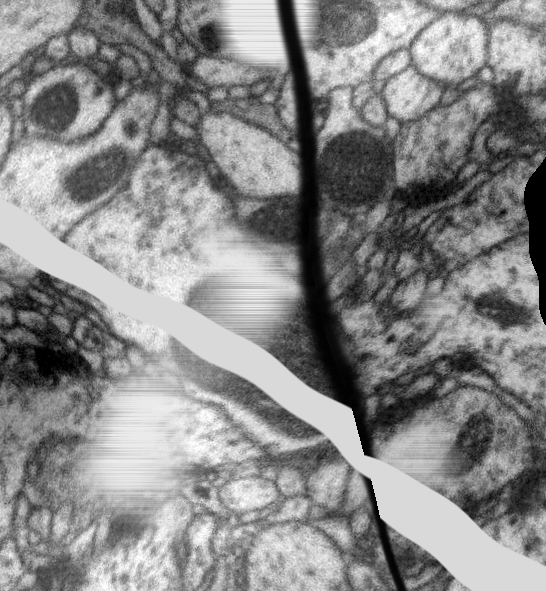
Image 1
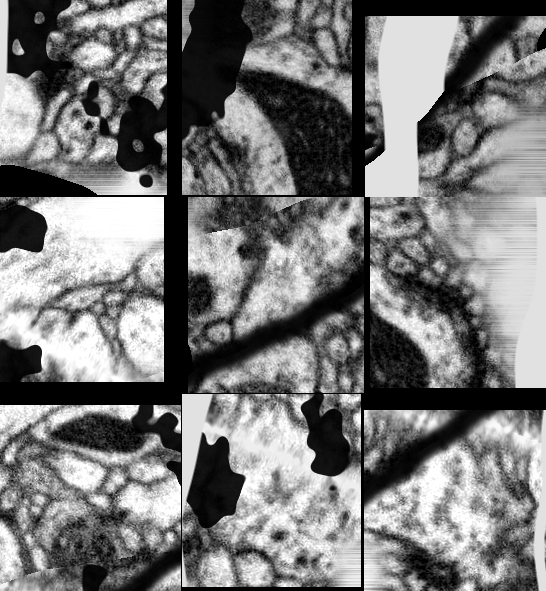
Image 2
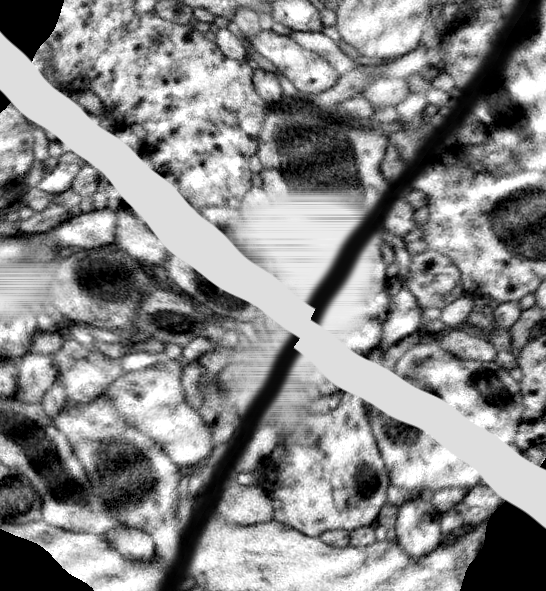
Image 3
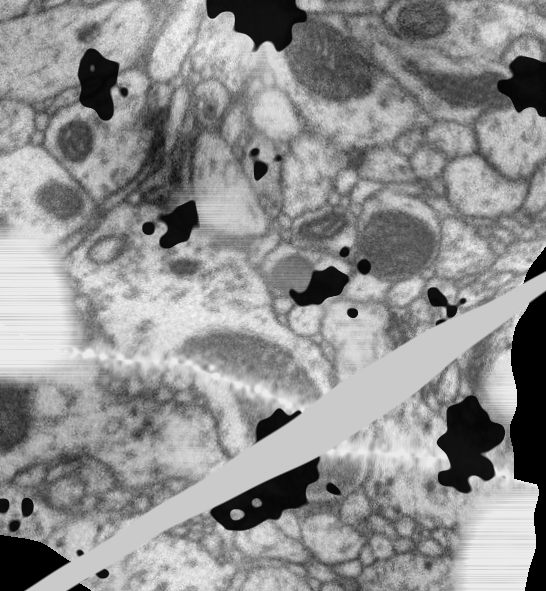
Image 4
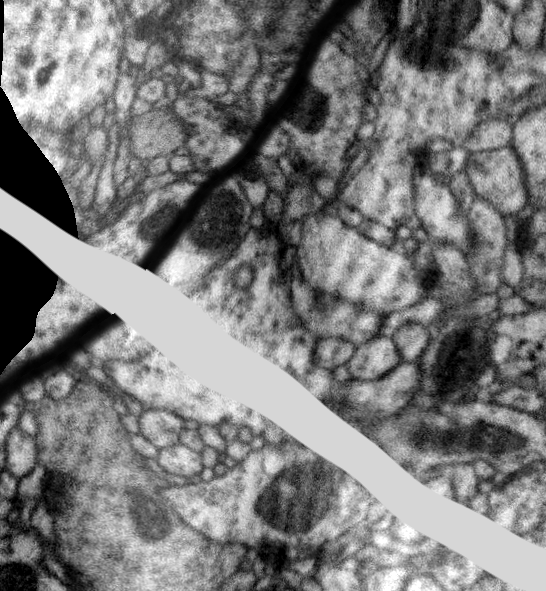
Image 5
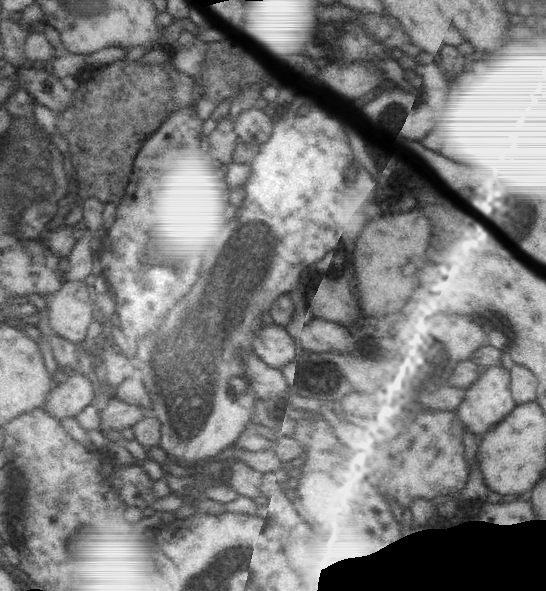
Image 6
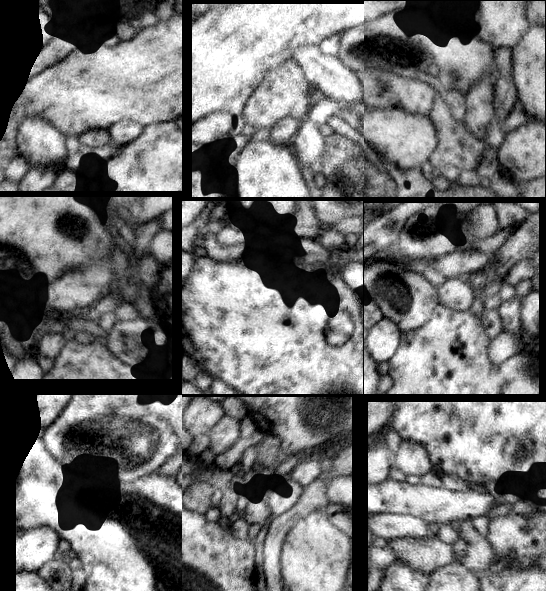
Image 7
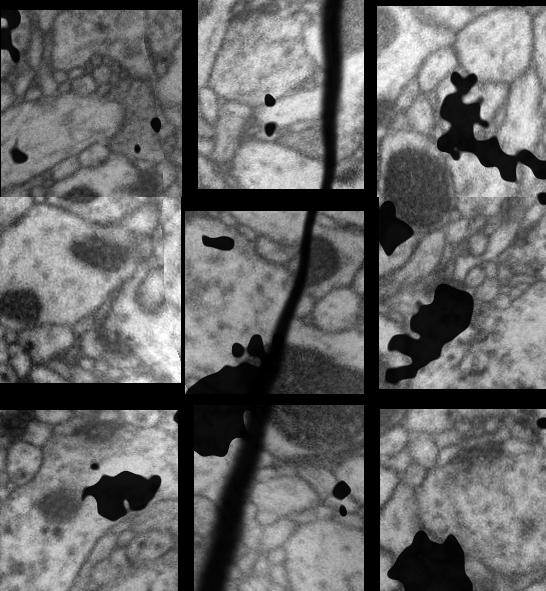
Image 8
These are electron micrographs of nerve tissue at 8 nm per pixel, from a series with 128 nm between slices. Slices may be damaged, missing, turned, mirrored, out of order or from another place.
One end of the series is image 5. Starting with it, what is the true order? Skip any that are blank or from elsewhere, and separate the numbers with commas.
5, 6, 1, 8, 4, 3, 7, 2

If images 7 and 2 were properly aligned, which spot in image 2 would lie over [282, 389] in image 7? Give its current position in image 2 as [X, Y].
[433, 544]

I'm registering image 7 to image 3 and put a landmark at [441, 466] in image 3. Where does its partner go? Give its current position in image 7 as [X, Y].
[34, 209]

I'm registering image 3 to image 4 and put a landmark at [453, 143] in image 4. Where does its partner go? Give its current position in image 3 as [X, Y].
[18, 371]

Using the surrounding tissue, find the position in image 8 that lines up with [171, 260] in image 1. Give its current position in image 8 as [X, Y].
[219, 330]

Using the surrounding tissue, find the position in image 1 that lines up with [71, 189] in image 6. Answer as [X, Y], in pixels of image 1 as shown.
[132, 511]

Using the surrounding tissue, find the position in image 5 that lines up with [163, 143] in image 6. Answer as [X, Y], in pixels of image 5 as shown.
[185, 513]

